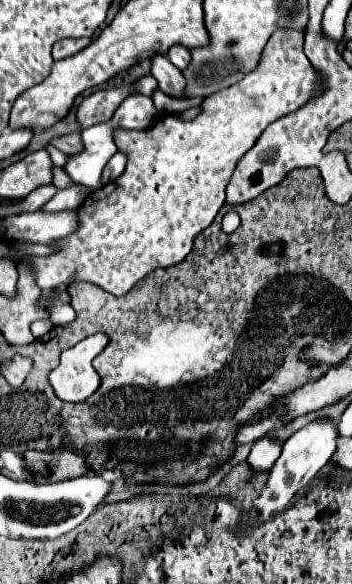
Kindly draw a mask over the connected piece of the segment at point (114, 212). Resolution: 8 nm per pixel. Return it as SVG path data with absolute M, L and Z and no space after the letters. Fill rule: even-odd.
M277 29L269 39L257 69L247 73L239 83L207 97L203 101L203 113L193 121L181 121L177 115L165 115L159 117L157 123L149 129L117 131L115 143L129 159L123 175L103 185L97 193L91 193L83 201L79 207L79 231L53 243L53 247L57 247L55 255L25 257L21 261L33 263L37 271L37 285L45 291L59 285L69 287L75 279L91 281L111 295L125 295L153 269L171 267L187 257L193 247L193 239L213 223L217 211L225 203L225 187L245 151L255 145L269 123L281 119L281 115L297 111L323 91L323 77L315 71L315 67L311 67L311 61L303 53L303 31Z

